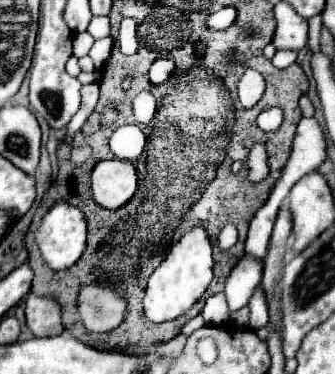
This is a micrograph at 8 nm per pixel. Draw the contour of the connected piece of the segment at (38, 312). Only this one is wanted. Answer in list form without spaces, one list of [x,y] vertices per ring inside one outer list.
[[[28,293],[24,313],[26,325],[34,333],[34,337],[54,337],[62,333],[60,303],[56,299]]]

